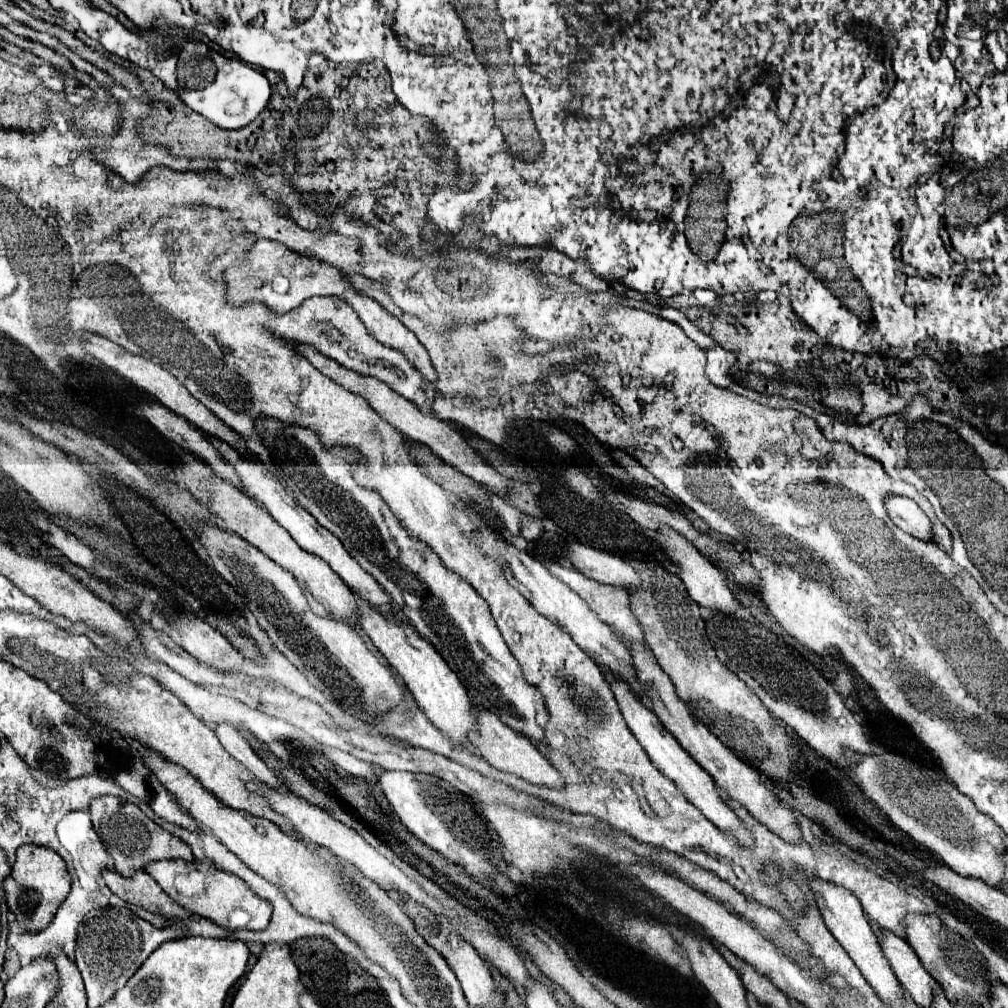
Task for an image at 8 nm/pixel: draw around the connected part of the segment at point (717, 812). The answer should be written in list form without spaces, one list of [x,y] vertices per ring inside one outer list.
[[[611,677],[607,681],[609,681],[609,685],[611,685],[613,693],[615,693],[615,699],[619,703],[619,709],[621,709],[625,721],[627,721],[627,727],[631,729],[631,733],[635,735],[635,739],[639,741],[639,745],[645,749],[645,753],[649,755],[651,763],[665,777],[669,777],[679,787],[679,791],[685,795],[685,799],[691,801],[719,831],[731,833],[737,839],[737,845],[739,847],[751,847],[751,845],[755,845],[753,833],[743,827],[743,823],[737,817],[737,813],[733,809],[729,809],[729,805],[725,803],[725,799],[717,793],[713,779],[705,773],[703,767],[699,767],[689,757],[689,753],[683,751],[683,747],[675,741],[675,737],[671,737],[671,733],[667,733],[663,729],[663,725],[659,723],[659,719],[655,717],[655,713],[651,713],[649,709],[643,709],[643,705],[639,705],[639,701],[635,701],[635,697],[631,697],[631,693],[627,693],[627,685],[619,685],[619,681],[611,681]]]

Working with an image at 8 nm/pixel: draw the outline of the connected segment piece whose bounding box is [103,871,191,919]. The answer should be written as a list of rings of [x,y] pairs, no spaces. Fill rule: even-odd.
[[[103,871],[103,879],[107,887],[117,893],[123,901],[143,907],[155,915],[167,917],[167,919],[189,919],[191,913],[177,905],[161,887],[159,883],[147,875],[145,871],[137,871],[131,879],[121,877],[113,871]]]

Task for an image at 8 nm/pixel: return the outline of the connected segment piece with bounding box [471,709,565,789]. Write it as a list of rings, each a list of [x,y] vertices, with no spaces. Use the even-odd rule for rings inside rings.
[[[475,709],[475,713],[477,713],[481,731],[479,731],[479,735],[471,733],[471,741],[479,749],[479,755],[485,761],[489,761],[499,771],[521,777],[527,783],[543,785],[543,787],[549,787],[549,789],[563,789],[565,783],[563,783],[563,777],[559,775],[559,771],[549,763],[549,759],[527,737],[521,737],[513,729],[507,729],[507,725],[503,725],[497,717],[493,717],[493,713],[477,711],[477,709]]]

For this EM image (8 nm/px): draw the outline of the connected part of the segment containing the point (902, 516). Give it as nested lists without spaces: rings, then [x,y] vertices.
[[[889,495],[885,499],[885,507],[899,529],[921,541],[933,541],[933,523],[915,501],[899,495]]]

